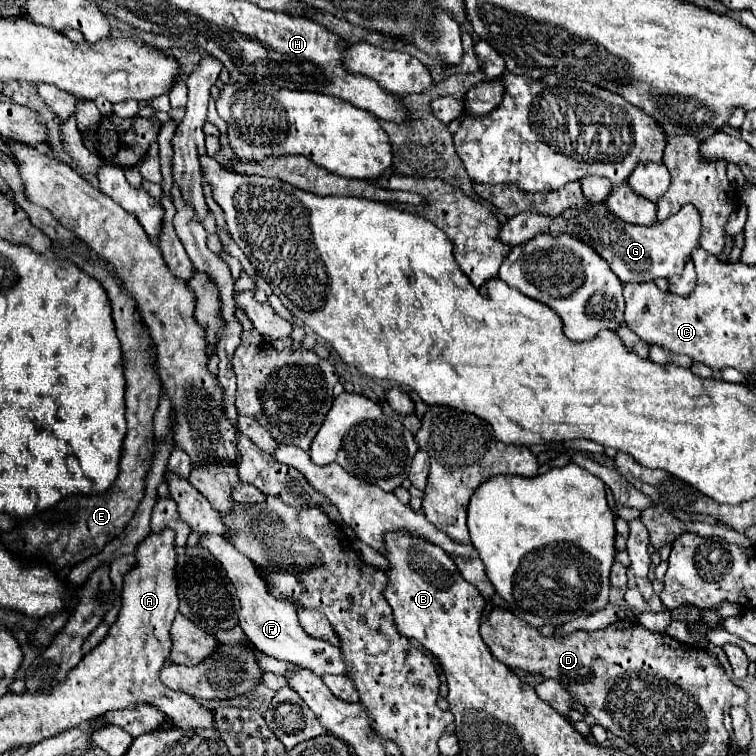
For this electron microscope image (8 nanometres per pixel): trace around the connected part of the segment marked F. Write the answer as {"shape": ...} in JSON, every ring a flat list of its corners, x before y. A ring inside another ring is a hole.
{"shape":[[200,536,198,546,208,550,222,564,228,578,232,580,236,594,238,594,238,600,240,600,240,606,242,606,240,628,244,630,244,634,252,640,252,644,256,648,260,648,262,652,266,652,278,660,296,662,300,666,306,666,312,672,316,672,318,676,346,674,346,666,344,666,344,660,340,656,340,650,324,640,316,640,316,638,308,636,298,624,296,608,290,602,274,598,274,594,270,594,268,586,260,578,254,564,244,554,240,554,228,540,224,540,220,536]]}

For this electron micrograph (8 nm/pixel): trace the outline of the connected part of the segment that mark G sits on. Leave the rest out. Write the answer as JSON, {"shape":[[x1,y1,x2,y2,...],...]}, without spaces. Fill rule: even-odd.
{"shape":[[586,204,582,208,574,208,574,212,564,212,560,218,548,218,534,212,520,212,512,216,504,226,500,226,498,240,516,246,540,232,568,232,576,234,584,242,588,242,604,260,610,262,614,274,626,284,626,282,648,282,656,278,668,278,674,274,680,274,684,270,684,264,690,260,692,250,700,246,700,212,696,212,696,206,686,204,670,216,664,222,652,224,652,226,634,226,628,222,622,222,614,218,604,204]]}

